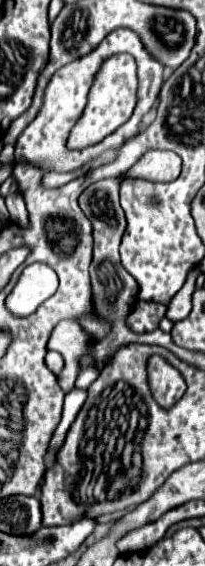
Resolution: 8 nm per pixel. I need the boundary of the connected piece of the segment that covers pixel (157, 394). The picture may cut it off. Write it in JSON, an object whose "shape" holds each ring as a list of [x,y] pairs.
{"shape":[[[158,355],[148,360],[147,373],[152,397],[162,409],[170,409],[187,389],[186,381],[178,369],[170,367],[170,363]]]}

